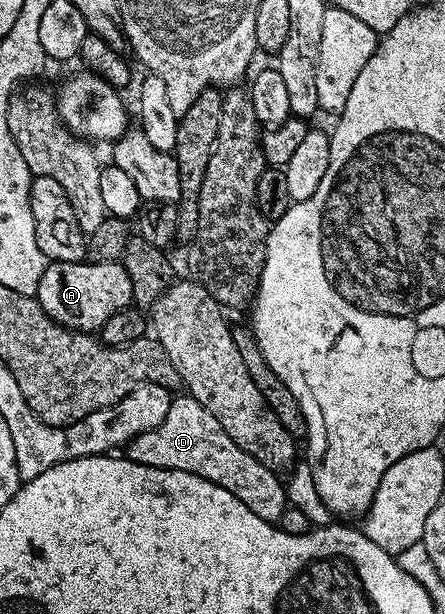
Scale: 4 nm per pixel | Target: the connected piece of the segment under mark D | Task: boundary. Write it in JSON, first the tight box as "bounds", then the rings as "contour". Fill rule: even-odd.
{"bounds":[125,395,289,523],"contour":[[[190,395],[176,396],[169,407],[164,422],[153,430],[137,435],[125,446],[128,461],[136,461],[145,467],[158,469],[180,469],[193,475],[201,475],[201,479],[209,479],[217,483],[217,487],[225,487],[233,497],[241,499],[253,515],[272,523],[278,522],[279,516],[289,508],[287,490],[284,482],[278,481],[276,470],[266,469],[253,455],[241,451],[229,435],[225,435],[225,427],[197,403]]]}

